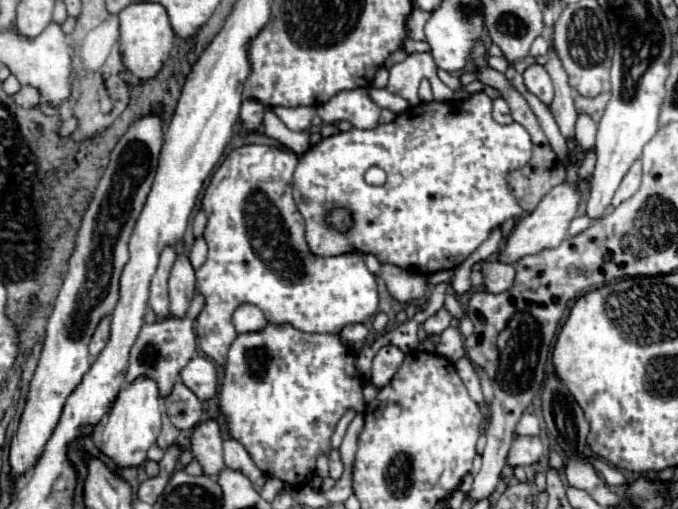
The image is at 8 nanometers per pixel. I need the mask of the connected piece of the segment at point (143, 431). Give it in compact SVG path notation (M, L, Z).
M139 375L133 383L127 383L125 389L119 391L107 421L101 425L99 449L111 457L121 467L139 467L147 459L149 447L155 443L161 429L161 413L159 413L159 389L155 379L147 375Z

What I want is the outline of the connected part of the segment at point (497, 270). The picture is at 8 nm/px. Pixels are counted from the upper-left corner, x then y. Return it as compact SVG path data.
M483 261L481 263L483 279L485 279L485 289L491 293L501 293L513 285L515 269L513 265L499 265L493 261Z

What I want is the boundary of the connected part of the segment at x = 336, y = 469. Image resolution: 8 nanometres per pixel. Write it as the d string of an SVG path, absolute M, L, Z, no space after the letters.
M331 451L331 455L329 455L329 477L337 481L341 477L341 473L343 473L343 463L339 459L339 453Z

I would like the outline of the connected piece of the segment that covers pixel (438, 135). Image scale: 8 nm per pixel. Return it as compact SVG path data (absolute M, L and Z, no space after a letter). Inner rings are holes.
M477 93L477 95L471 95L471 99L459 101L459 103L453 103L453 101L451 103L437 103L437 101L421 103L417 107L407 109L405 113L399 113L395 117L395 123L377 125L371 131L363 131L363 129L355 129L353 127L347 133L337 133L337 135L331 135L327 139L321 139L317 145L313 145L307 153L303 153L299 157L299 165L297 165L295 177L293 177L293 181L295 181L295 185L293 185L293 199L295 199L295 205L297 205L299 213L305 219L305 239L307 239L307 245L309 245L311 253L315 253L315 255L339 255L339 253L345 253L345 251L375 253L381 263L391 263L391 265L403 267L403 269L407 269L411 273L427 275L427 273L435 273L435 271L441 271L441 269L455 269L459 263L463 263L489 237L489 231L493 227L501 225L509 217L519 219L523 215L523 209L519 209L519 203L515 201L515 195L513 195L511 187L507 185L507 175L511 171L515 171L515 169L521 169L529 159L531 159L531 137L529 137L529 133L519 123L499 125L491 117L491 99L485 93ZM373 165L383 167L383 171L387 173L387 181L381 187L371 187L363 179L363 173L369 167L373 167ZM335 205L337 207L347 207L347 209L353 211L355 227L351 231L337 233L335 229L325 225L325 213L327 213L327 209L331 209Z

